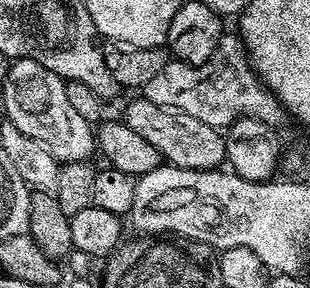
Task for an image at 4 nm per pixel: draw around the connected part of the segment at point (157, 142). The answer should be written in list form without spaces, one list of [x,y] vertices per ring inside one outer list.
[[[145,98],[131,100],[127,104],[125,123],[130,126],[145,142],[157,146],[160,157],[168,165],[193,169],[218,169],[227,158],[227,140],[218,128],[185,114],[185,110],[162,108]]]

